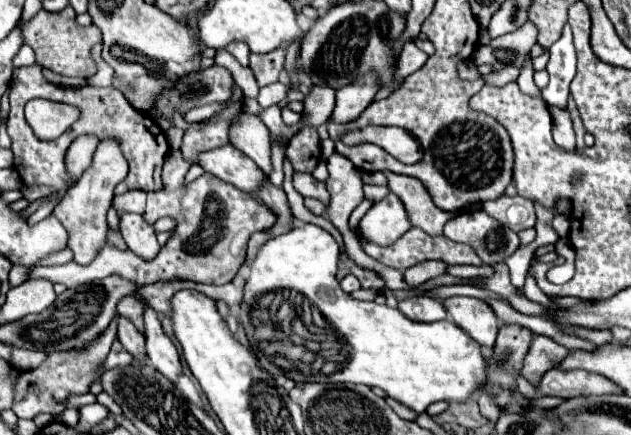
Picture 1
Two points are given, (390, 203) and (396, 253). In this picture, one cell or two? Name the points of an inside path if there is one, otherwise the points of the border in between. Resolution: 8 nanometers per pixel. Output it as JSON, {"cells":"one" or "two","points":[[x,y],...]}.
{"cells":"two","points":[[362,243],[387,247],[394,244],[412,227]]}

